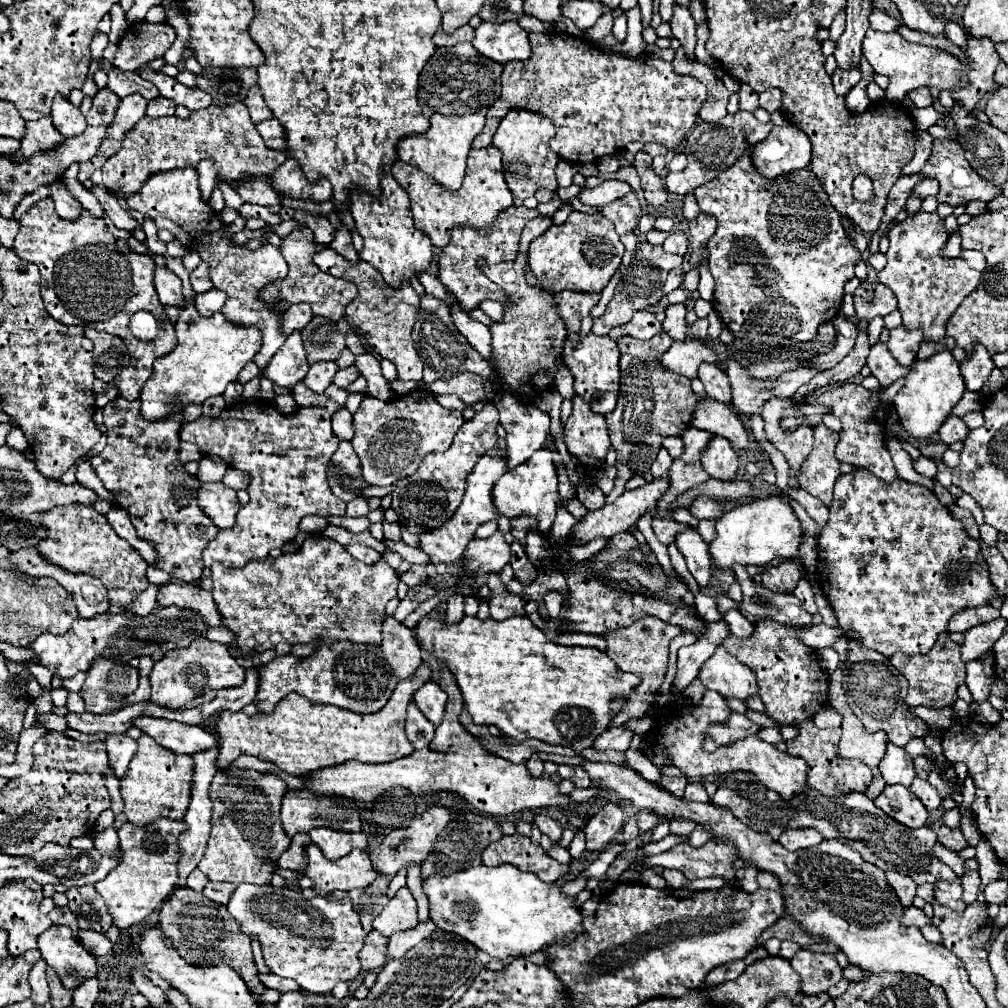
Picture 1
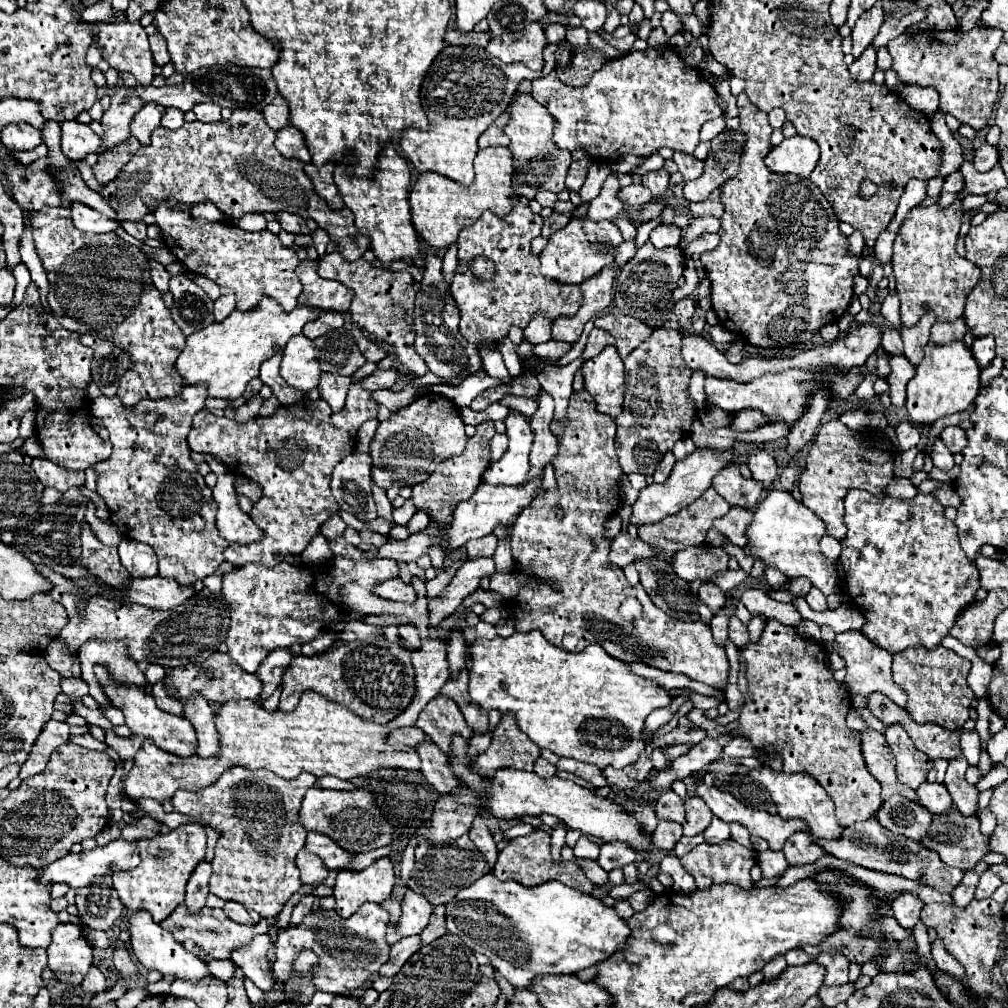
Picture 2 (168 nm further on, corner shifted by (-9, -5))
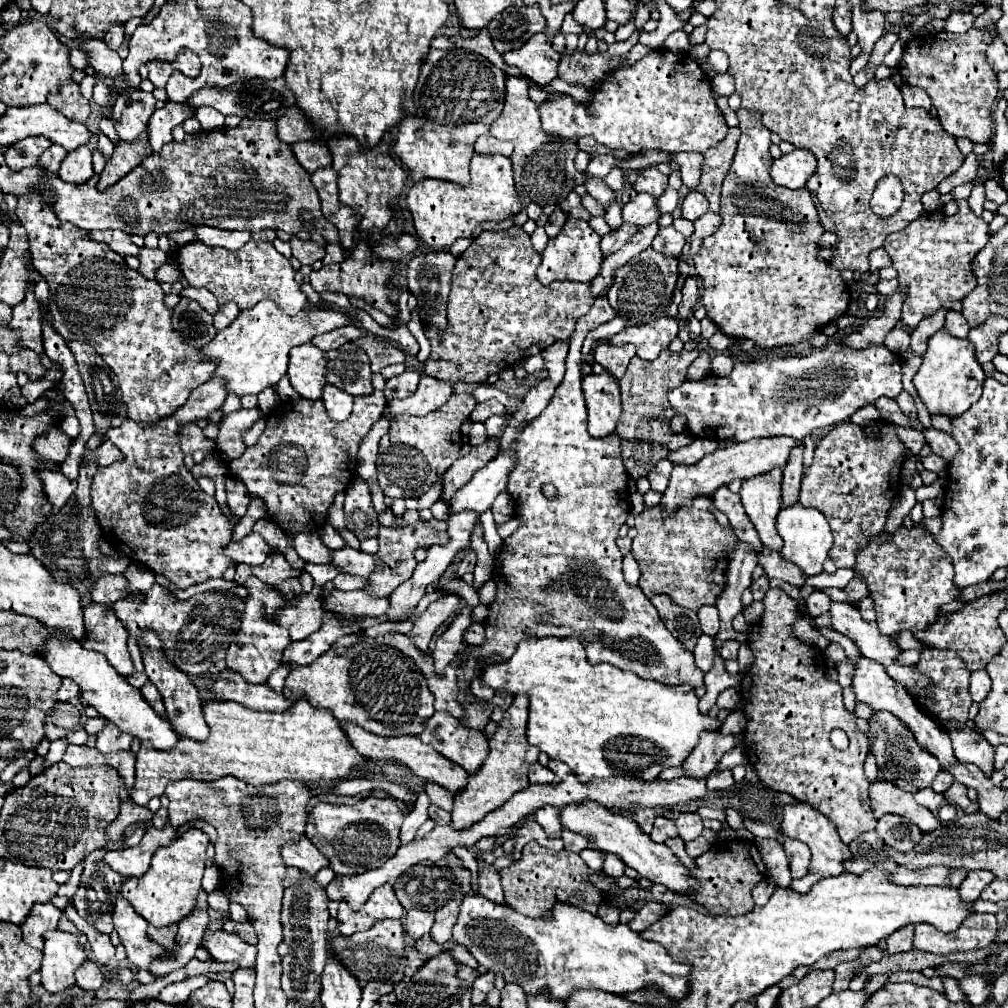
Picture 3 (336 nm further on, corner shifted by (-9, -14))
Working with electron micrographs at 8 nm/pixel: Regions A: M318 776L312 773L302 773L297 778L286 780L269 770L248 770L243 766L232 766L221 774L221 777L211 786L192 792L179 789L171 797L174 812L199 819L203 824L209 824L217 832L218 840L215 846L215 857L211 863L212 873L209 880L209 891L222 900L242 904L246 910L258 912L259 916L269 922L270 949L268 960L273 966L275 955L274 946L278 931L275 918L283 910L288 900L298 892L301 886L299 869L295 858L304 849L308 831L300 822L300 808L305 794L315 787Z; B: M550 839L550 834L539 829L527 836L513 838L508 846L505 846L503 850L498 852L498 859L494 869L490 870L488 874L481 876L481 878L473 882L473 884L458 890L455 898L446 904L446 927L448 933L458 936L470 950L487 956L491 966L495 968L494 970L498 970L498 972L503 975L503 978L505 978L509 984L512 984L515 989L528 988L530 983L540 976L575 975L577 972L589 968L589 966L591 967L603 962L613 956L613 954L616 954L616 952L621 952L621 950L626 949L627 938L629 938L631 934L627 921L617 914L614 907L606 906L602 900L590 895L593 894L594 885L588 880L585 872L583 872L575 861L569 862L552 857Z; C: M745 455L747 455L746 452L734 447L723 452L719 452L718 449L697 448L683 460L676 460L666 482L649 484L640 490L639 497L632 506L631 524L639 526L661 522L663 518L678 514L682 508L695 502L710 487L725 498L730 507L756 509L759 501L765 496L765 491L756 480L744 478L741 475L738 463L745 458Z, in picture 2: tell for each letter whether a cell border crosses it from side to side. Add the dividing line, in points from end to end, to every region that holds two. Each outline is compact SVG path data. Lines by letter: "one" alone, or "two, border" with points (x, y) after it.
A: one
B: two, border (491, 870), (502, 881), (513, 880), (532, 886), (556, 880), (589, 895)
C: two, border (737, 464), (729, 463), (721, 469), (712, 478), (712, 486)

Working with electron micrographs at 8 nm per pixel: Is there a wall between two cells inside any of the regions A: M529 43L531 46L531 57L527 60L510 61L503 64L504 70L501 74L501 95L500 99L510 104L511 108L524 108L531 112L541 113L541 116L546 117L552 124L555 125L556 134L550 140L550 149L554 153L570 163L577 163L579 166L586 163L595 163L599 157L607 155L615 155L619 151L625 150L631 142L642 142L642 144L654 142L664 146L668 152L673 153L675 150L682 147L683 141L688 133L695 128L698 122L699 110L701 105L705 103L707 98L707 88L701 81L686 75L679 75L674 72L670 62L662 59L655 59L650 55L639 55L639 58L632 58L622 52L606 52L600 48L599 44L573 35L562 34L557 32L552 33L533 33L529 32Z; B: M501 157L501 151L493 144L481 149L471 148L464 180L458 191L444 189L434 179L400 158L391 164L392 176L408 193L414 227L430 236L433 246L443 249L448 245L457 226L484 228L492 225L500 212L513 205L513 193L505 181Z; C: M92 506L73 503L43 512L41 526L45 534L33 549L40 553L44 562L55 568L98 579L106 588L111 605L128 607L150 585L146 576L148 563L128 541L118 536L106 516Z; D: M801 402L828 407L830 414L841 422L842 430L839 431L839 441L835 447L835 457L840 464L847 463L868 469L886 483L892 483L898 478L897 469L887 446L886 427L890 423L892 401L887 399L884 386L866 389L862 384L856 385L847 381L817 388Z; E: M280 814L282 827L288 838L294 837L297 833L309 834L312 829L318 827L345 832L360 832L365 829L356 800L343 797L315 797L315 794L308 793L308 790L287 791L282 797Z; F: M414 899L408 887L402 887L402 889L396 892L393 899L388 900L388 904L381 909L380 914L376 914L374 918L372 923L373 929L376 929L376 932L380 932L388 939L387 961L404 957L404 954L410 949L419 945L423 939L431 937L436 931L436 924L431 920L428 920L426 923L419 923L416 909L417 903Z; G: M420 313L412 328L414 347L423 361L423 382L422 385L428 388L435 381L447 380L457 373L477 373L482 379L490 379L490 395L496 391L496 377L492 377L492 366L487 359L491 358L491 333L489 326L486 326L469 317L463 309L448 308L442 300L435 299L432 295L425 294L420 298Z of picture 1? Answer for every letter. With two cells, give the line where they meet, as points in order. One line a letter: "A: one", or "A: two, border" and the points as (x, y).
A: one
B: one
C: one
D: one
E: one
F: two, border (418, 924), (407, 930), (394, 932), (387, 937)
G: two, border (450, 308), (449, 312), (452, 322), (457, 330), (486, 359)

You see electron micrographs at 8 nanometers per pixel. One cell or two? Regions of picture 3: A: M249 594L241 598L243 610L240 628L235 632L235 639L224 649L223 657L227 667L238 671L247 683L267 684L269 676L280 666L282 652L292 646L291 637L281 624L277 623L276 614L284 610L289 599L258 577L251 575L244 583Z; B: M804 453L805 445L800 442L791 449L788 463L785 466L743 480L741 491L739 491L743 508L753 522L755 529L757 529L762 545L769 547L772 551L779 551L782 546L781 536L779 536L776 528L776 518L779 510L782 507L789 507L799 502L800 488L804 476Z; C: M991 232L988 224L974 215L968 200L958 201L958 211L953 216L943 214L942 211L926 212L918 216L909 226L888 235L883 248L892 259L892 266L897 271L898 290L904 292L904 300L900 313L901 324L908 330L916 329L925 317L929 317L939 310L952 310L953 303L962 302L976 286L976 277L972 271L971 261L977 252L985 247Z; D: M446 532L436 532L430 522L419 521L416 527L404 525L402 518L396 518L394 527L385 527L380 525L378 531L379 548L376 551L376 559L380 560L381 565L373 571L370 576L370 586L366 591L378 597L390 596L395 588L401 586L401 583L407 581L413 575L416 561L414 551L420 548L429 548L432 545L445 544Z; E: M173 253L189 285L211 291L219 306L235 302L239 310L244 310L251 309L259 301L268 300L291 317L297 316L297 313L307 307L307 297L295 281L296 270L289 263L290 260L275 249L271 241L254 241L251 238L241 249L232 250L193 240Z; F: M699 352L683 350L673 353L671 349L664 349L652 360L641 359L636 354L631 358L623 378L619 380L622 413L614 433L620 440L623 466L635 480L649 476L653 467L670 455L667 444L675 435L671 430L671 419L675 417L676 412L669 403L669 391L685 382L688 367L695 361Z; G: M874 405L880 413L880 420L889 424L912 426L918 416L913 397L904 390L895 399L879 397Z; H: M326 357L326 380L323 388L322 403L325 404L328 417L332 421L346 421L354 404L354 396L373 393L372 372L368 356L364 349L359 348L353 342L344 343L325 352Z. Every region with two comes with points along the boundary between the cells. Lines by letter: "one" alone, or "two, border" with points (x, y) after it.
A: one
B: two, border (782, 467), (781, 487), (781, 507)
C: one
D: one
E: one
F: one
G: two, border (895, 399), (894, 401), (899, 409), (914, 421)
H: two, border (327, 384), (334, 384), (353, 396)

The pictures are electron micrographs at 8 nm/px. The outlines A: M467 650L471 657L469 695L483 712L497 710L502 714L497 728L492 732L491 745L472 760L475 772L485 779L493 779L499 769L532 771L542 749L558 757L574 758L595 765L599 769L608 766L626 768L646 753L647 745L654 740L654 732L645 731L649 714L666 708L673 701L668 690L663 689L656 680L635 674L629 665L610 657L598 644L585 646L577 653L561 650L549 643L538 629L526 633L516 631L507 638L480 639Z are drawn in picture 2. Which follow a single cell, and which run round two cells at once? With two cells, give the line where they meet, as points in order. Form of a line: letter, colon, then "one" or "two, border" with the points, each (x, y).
A: two, border (502, 714), (510, 713), (516, 720), (517, 726), (541, 749)

